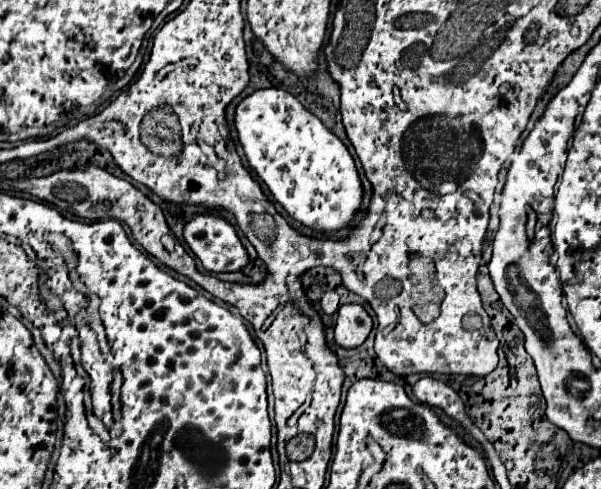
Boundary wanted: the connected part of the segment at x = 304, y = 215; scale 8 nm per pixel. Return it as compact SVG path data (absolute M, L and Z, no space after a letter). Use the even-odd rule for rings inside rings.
M282 89L254 91L236 107L236 129L250 167L258 173L290 217L314 231L338 231L354 219L362 201L362 185L356 163L344 143L332 131L328 131L318 117L306 111L296 97Z

